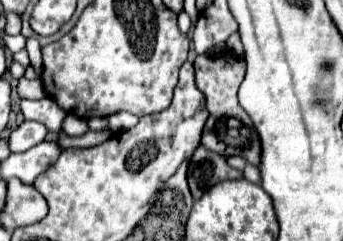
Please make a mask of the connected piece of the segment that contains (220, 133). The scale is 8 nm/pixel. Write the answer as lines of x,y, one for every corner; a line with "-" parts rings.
226,52
220,58
206,58
206,56
196,56
194,60
194,76
196,76
196,86
198,90
204,92
206,96
206,108
210,112
210,118
206,122
204,134
202,134
202,146
206,146
212,152
218,152
222,156
244,156
250,164
258,166
260,164
260,140
258,132
252,126
250,116
242,110
238,104
238,88
240,82
244,80
244,60
232,52

